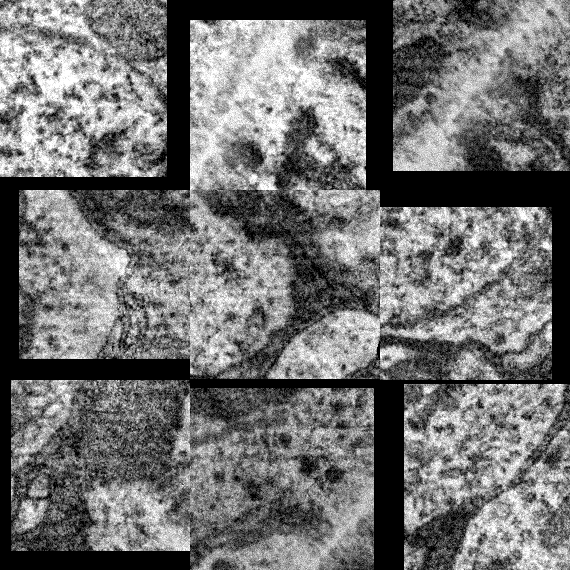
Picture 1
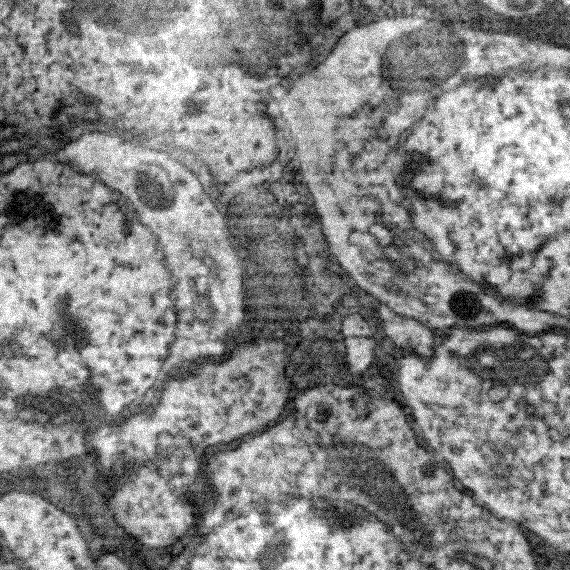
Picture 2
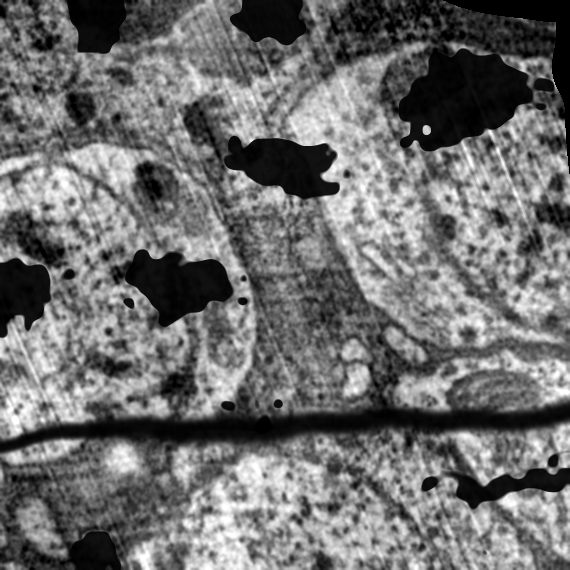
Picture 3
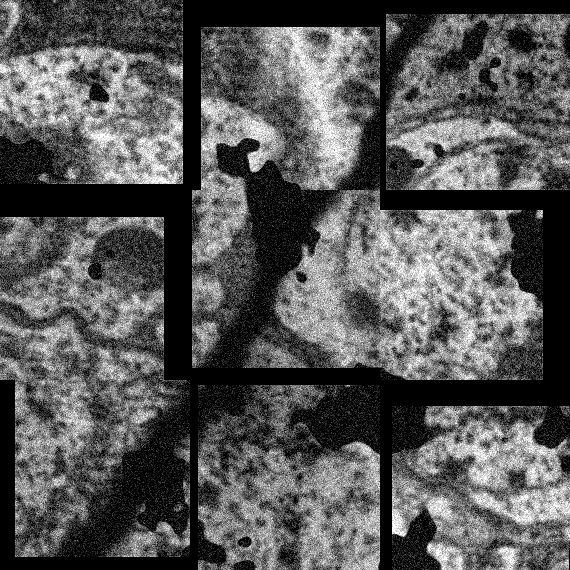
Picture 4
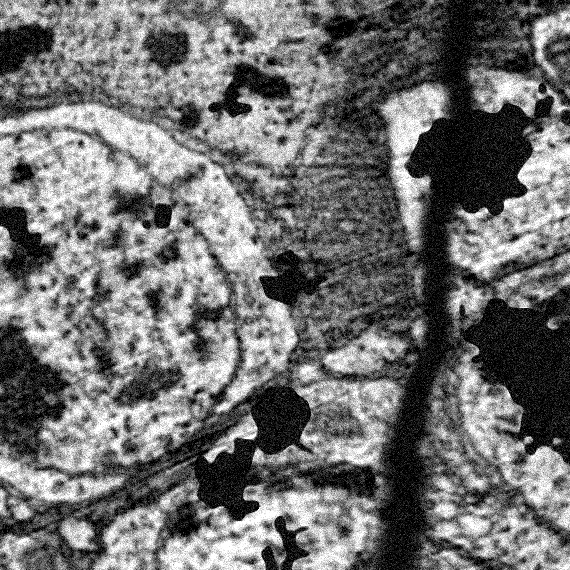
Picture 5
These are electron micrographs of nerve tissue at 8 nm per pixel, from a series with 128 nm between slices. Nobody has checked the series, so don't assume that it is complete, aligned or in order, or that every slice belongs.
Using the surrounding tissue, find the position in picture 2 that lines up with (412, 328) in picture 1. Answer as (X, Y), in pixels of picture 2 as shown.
(527, 323)

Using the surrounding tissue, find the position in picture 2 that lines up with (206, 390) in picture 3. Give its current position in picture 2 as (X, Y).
(202, 358)

